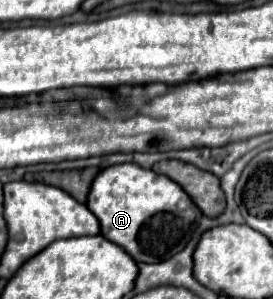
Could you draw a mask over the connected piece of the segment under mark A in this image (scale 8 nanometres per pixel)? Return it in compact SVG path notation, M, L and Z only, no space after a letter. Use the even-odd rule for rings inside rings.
M122 163L98 173L90 187L86 205L98 217L100 231L108 241L120 245L134 259L138 255L138 261L142 263L160 263L182 251L182 233L186 245L200 215L198 207L194 207L190 197L180 189L182 187L172 183L166 175L142 169L136 163Z

